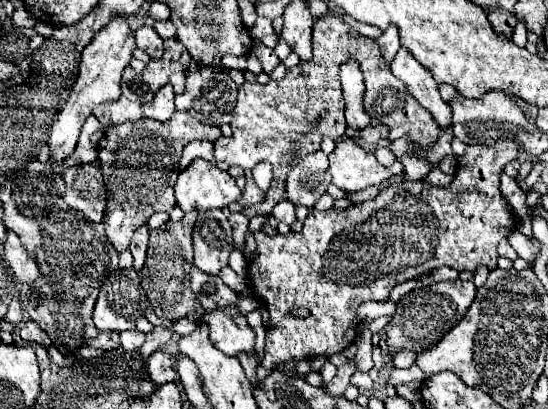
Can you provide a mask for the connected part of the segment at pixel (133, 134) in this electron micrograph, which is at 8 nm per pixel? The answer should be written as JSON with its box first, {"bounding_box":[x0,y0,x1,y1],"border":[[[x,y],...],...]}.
{"bounding_box":[99,118,221,252],"border":[[[143,118],[139,122],[125,122],[105,130],[99,142],[99,162],[101,174],[107,188],[105,206],[105,234],[117,252],[123,252],[131,244],[131,236],[137,228],[147,224],[149,216],[155,212],[171,212],[175,208],[173,186],[179,176],[179,156],[187,142],[191,140],[211,140],[221,138],[217,126],[205,126],[197,120],[177,120],[177,122],[157,122]]]}

